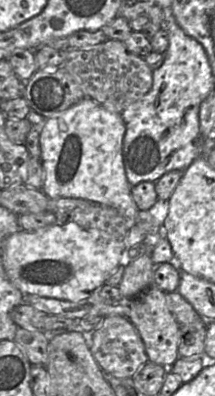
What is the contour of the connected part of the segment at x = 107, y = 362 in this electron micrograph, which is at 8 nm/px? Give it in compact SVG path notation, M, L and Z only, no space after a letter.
M107 316L91 334L90 351L106 375L132 378L145 365L147 357L143 340L132 322L124 316Z

